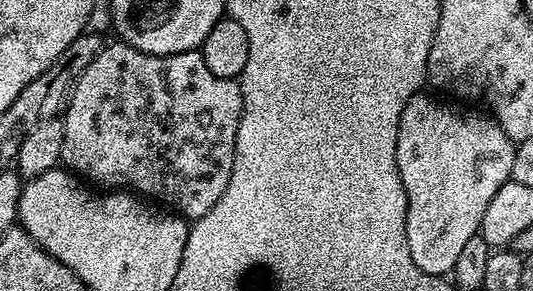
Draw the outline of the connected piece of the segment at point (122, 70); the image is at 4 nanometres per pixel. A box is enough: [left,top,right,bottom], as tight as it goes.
[62,41,242,221]

